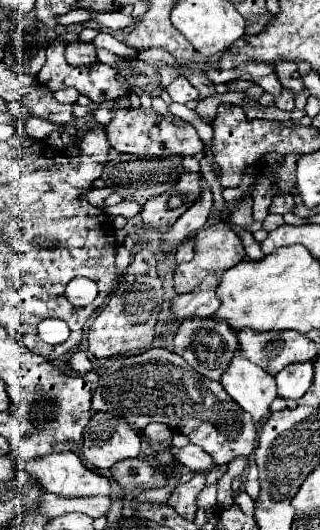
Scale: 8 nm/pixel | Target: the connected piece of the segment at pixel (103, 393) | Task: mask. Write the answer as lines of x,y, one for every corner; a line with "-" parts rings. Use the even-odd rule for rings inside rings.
152,348
144,354
136,356
118,356
108,362
108,366
102,370
98,388
92,398
92,408
100,412
112,412
120,418
124,418
132,428
142,430
148,424
166,424
174,432
182,432
190,438
192,444
200,446
206,454
212,456
216,464
228,464
236,456
250,456
256,448
256,424
252,424
252,416
244,412
222,388
220,382
212,382
204,376
200,376
190,364
182,360
182,356
168,352
164,348

